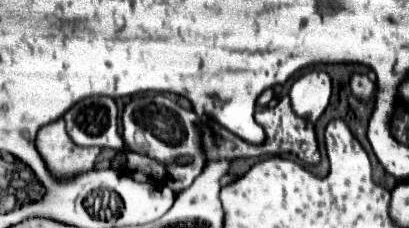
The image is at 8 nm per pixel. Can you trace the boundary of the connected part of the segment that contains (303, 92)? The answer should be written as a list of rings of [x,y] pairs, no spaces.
[[[310,70],[302,74],[290,88],[292,110],[298,116],[316,122],[320,114],[326,110],[330,94],[332,94],[330,76],[324,70]]]

